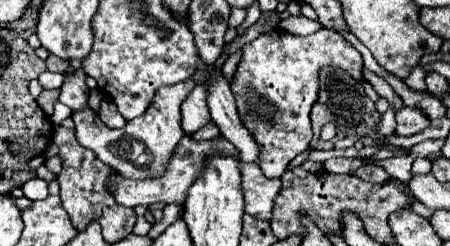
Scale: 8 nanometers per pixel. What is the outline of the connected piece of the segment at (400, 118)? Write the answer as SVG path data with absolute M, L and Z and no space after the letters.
M403 105L397 111L397 135L415 135L421 133L425 127L429 127L429 117L425 117L425 113L421 113L417 107L407 107Z

